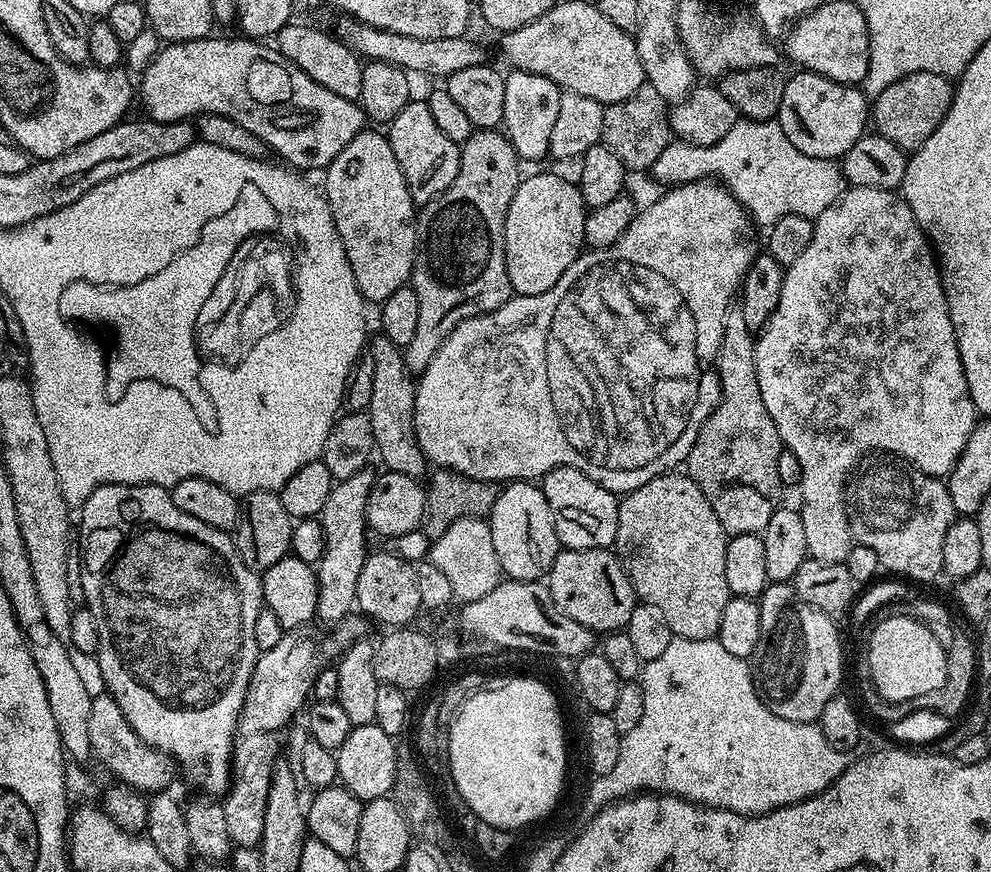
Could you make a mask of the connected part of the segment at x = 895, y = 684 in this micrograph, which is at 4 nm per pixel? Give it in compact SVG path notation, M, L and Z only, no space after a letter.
M888 616L868 636L868 675L882 699L890 702L904 702L908 698L921 697L930 690L938 690L946 682L946 654L936 638L926 626L919 624L914 617Z

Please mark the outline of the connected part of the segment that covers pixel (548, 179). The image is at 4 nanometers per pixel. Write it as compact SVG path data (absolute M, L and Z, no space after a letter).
M536 172L533 176L525 175L521 179L518 190L514 190L514 198L510 198L510 210L506 210L506 226L504 227L504 257L506 258L506 274L510 278L510 286L517 296L533 296L546 294L566 270L580 256L585 247L584 227L588 212L579 187L572 184L564 176L556 172Z

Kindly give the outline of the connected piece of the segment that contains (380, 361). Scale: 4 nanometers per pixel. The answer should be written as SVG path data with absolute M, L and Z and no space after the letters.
M376 334L376 337L374 336L375 335L373 335L370 340L370 355L372 361L376 363L376 365L374 366L374 394L370 394L370 406L367 408L366 411L368 417L370 418L370 426L372 427L372 442L374 445L375 455L378 457L378 460L380 456L381 462L384 463L383 467L387 469L387 471L401 472L402 474L406 474L407 476L415 476L417 478L423 477L423 472L426 471L425 473L427 473L429 471L430 462L428 459L425 458L422 450L418 446L416 435L414 434L414 430L412 429L412 407L414 406L414 398L416 397L416 380L414 379L414 374L409 371L408 367L406 366L403 351L398 345L387 340L387 338L385 338L382 334Z

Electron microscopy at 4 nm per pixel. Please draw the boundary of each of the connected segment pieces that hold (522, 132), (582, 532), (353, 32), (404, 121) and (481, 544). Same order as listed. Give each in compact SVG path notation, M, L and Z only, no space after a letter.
M515 70L509 73L504 76L506 103L502 109L502 131L514 146L521 161L540 160L550 153L550 134L553 133L554 121L558 118L558 102L562 89L550 82L550 78L542 78L542 74Z
M562 466L550 470L542 478L544 497L550 506L550 518L554 518L554 530L564 548L606 548L616 543L618 510L617 493L606 490L594 478L582 474L582 470Z
M340 18L334 32L344 41L344 45L365 61L390 62L409 74L421 72L424 76L447 78L450 74L458 74L458 70L478 66L486 60L483 46L468 40L467 35L458 38L410 38L406 34L394 34L390 30L382 30L351 18Z
M413 98L406 106L402 106L398 115L386 125L386 135L390 150L394 150L394 158L398 158L398 166L402 166L413 204L428 204L443 194L454 178L458 178L461 145L450 142L450 138L442 134L442 129L430 115L427 99Z
M462 518L446 530L437 540L431 541L430 559L438 571L447 578L453 601L461 605L486 598L494 586L502 583L498 554L494 550L494 538L490 538L490 526L484 518Z

